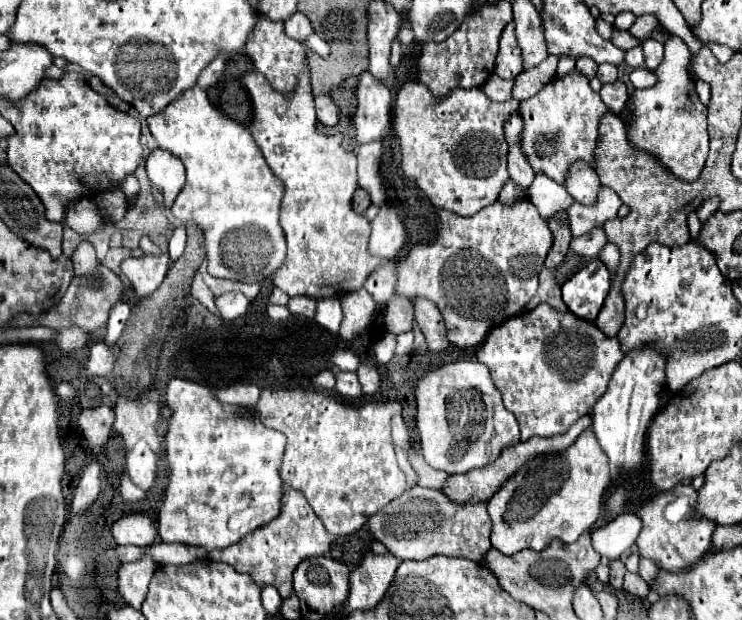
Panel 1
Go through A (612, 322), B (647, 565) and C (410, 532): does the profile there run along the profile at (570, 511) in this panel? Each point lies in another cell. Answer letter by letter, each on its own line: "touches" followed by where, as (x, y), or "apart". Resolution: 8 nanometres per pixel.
A: apart
B: apart
C: touches (491, 524)

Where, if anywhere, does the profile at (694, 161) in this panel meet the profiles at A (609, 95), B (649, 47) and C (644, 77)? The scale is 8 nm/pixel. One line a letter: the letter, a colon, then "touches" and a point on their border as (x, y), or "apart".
A: touches (625, 104)
B: touches (662, 57)
C: touches (650, 86)

